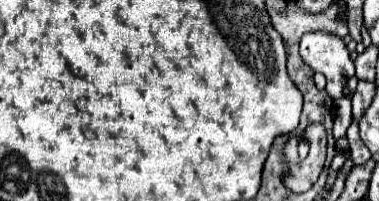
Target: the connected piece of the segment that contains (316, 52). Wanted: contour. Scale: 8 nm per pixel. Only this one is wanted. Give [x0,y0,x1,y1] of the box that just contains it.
[301,33,355,99]

